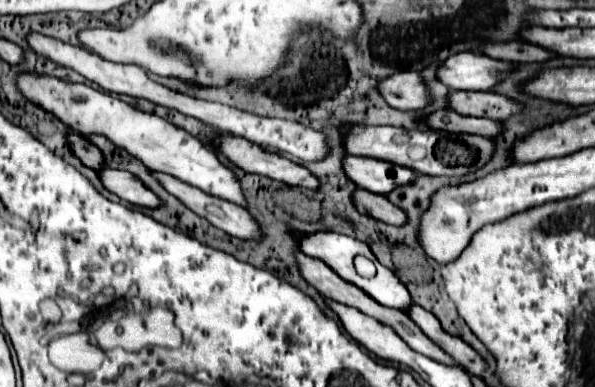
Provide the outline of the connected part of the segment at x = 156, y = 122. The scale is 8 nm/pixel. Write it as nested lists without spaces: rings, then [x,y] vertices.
[[[20,72],[16,76],[16,86],[26,100],[30,100],[36,106],[42,106],[46,112],[52,112],[52,116],[56,116],[62,124],[68,124],[68,128],[72,128],[74,132],[82,136],[92,136],[92,132],[100,136],[108,136],[108,140],[112,140],[114,146],[124,148],[130,156],[138,158],[150,170],[166,172],[212,196],[220,196],[224,200],[232,200],[240,206],[246,206],[242,188],[234,172],[228,170],[218,160],[218,156],[208,146],[204,146],[196,136],[170,124],[166,118],[158,114],[142,112],[122,102],[120,98],[110,96],[108,92],[94,90],[88,84],[66,82],[48,74]]]

